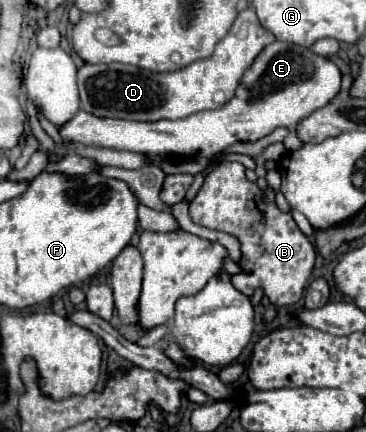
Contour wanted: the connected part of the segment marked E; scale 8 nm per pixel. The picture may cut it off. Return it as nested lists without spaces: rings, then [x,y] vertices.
[[[272,42],[266,46],[254,64],[244,72],[236,94],[222,108],[190,114],[182,120],[156,120],[134,122],[118,118],[100,118],[90,112],[78,110],[78,114],[58,128],[62,144],[100,146],[110,150],[128,150],[154,156],[216,156],[236,142],[256,142],[270,134],[278,126],[292,126],[296,120],[308,116],[316,108],[322,108],[340,92],[338,66],[316,56],[310,48],[302,48],[288,42]]]

